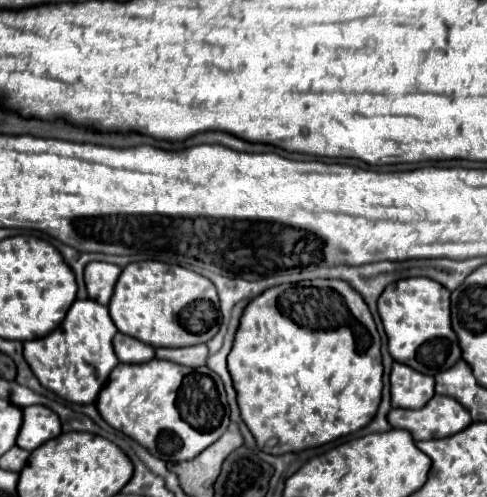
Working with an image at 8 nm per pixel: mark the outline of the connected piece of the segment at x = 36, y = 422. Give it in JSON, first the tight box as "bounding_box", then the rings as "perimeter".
{"bounding_box":[16,405,62,451],"perimeter":[[[30,405],[22,411],[24,411],[24,423],[22,423],[22,429],[16,439],[18,447],[22,447],[26,451],[34,451],[42,443],[46,443],[62,433],[60,419],[52,409],[42,407],[42,405]]]}

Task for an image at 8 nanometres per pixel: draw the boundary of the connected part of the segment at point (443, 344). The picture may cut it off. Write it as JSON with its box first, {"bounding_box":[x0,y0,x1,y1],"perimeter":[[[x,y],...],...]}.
{"bounding_box":[378,277,462,375],"perimeter":[[[408,277],[390,283],[378,299],[378,313],[388,335],[388,351],[396,361],[420,373],[436,375],[462,359],[458,337],[450,321],[450,291],[434,279]]]}

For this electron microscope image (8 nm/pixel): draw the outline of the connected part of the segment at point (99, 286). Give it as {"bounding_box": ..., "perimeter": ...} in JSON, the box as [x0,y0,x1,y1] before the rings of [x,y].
{"bounding_box":[84,261,120,305],"perimeter":[[[92,261],[86,265],[84,279],[88,287],[88,297],[100,305],[108,305],[114,285],[120,277],[120,267],[114,263],[104,263],[104,261]]]}

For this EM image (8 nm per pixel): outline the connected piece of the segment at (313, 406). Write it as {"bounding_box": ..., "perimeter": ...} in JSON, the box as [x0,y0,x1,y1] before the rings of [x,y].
{"bounding_box":[228,279,382,455],"perimeter":[[[314,279],[314,281],[302,281],[296,285],[278,285],[270,287],[264,293],[260,293],[256,299],[252,299],[244,315],[240,319],[240,327],[236,331],[234,347],[228,355],[228,371],[234,381],[234,389],[238,393],[238,405],[244,423],[252,431],[258,447],[264,453],[272,455],[284,455],[284,453],[300,453],[304,449],[314,449],[320,445],[326,445],[330,441],[336,441],[340,437],[346,437],[362,427],[366,427],[372,417],[378,411],[380,399],[382,399],[382,357],[380,357],[380,335],[376,331],[376,323],[364,303],[364,299],[344,281],[338,279]]]}

